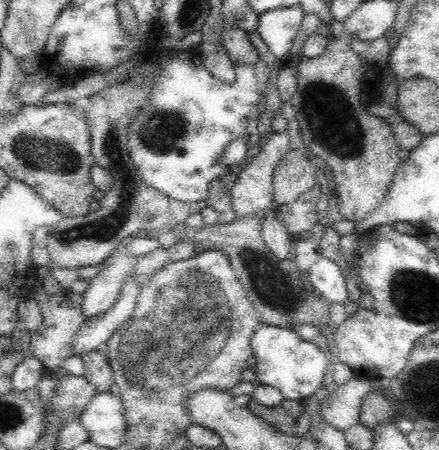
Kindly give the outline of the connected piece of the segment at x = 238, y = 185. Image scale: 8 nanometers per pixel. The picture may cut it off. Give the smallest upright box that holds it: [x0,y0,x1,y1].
[228,131,290,218]

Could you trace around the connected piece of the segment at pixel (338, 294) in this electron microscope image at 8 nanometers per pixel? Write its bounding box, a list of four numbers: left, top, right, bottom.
[309,257,350,304]

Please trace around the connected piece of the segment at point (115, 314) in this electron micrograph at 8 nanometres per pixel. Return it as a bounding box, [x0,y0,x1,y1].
[70,275,140,355]

